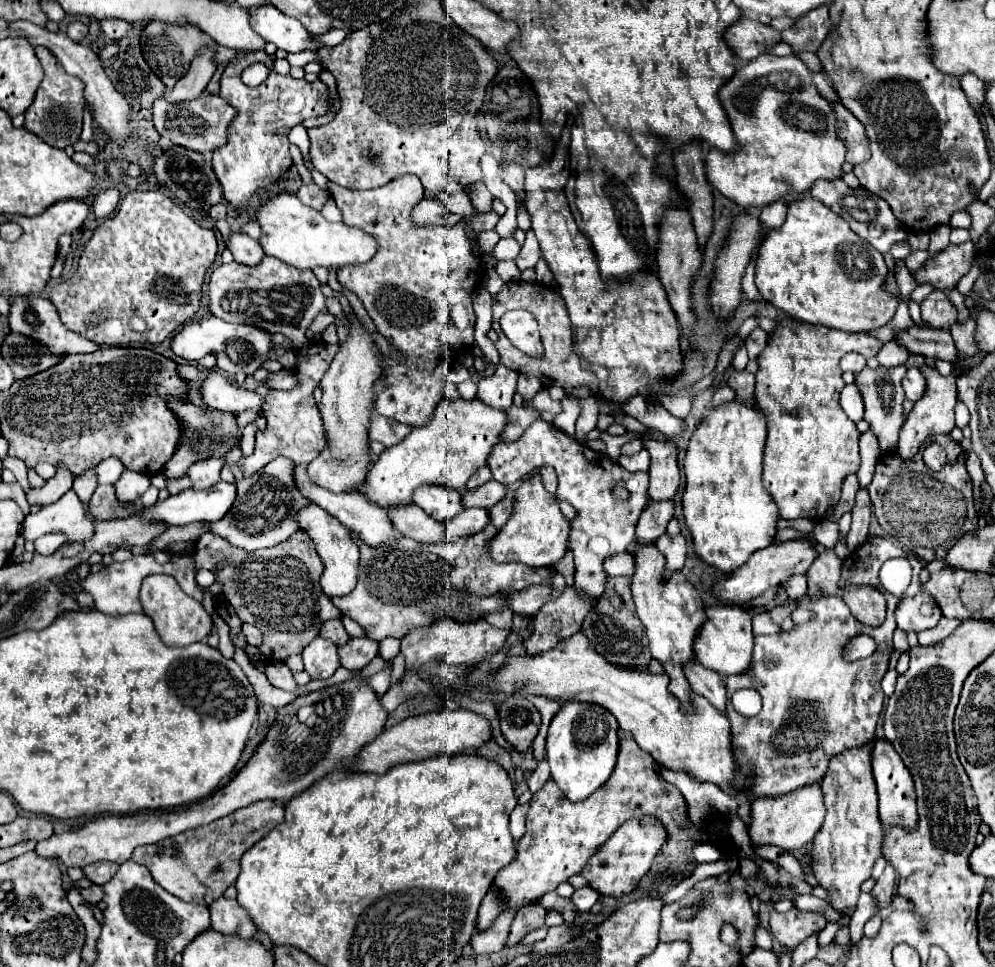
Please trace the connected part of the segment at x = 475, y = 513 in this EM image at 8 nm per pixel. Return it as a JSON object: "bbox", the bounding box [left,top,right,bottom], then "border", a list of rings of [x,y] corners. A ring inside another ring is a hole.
{"bbox":[446,508,490,538],"border":[[[464,508],[452,522],[446,522],[446,536],[448,538],[458,538],[458,536],[472,536],[490,522],[488,510],[480,508]]]}

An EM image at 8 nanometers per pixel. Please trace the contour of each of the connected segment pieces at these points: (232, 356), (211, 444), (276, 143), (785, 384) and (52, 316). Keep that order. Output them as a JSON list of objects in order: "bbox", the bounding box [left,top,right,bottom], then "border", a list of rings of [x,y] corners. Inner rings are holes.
[{"bbox":[172,316,270,374],"border":[[[206,316],[200,320],[194,320],[172,338],[172,352],[188,362],[198,362],[206,354],[216,356],[216,366],[218,368],[246,368],[246,374],[254,374],[262,362],[268,360],[268,350],[270,350],[270,334],[254,328],[254,326],[244,326],[244,324],[228,324],[216,316]]]},{"bbox":[164,398,242,478],"border":[[[168,398],[170,410],[172,414],[176,414],[176,418],[180,418],[180,446],[176,446],[176,456],[172,456],[168,460],[168,466],[164,466],[164,476],[170,478],[182,478],[192,462],[204,460],[204,458],[212,458],[212,456],[224,456],[226,450],[230,450],[232,446],[240,444],[242,436],[238,434],[238,416],[236,414],[228,414],[228,412],[218,412],[218,410],[204,410],[200,406],[194,406],[188,400],[176,400],[176,398]]]},{"bbox":[212,50,330,208],"border":[[[262,50],[252,54],[238,52],[236,58],[226,66],[220,84],[220,96],[236,110],[236,116],[228,124],[228,142],[212,154],[212,168],[224,190],[224,198],[234,208],[240,208],[258,188],[274,184],[292,166],[292,156],[288,152],[290,142],[286,136],[278,136],[276,130],[282,126],[296,126],[306,118],[326,114],[330,110],[330,90],[320,80],[306,82],[296,80],[290,74],[282,76],[274,72],[274,60]],[[254,62],[262,62],[270,74],[258,88],[248,88],[240,80],[240,74]]]},{"bbox":[756,320,882,522],"border":[[[782,320],[776,332],[770,334],[768,346],[758,356],[760,370],[756,372],[756,402],[766,412],[768,424],[762,484],[776,502],[780,518],[784,520],[808,518],[814,522],[824,520],[828,508],[836,506],[840,500],[844,478],[848,474],[858,472],[860,430],[840,408],[840,390],[844,388],[844,380],[838,362],[848,352],[860,352],[866,358],[870,358],[876,356],[880,348],[882,344],[866,334],[844,334],[840,330],[790,320]]]},{"bbox":[10,296,100,354],"border":[[[28,296],[28,298],[14,298],[12,306],[10,306],[10,330],[12,332],[22,332],[28,334],[30,338],[42,342],[46,348],[50,348],[52,354],[82,354],[82,352],[96,352],[100,348],[100,344],[86,340],[84,336],[68,330],[60,318],[58,318],[58,310],[56,306],[40,296]]]}]

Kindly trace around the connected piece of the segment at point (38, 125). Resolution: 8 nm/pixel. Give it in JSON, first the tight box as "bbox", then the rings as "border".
{"bbox":[24,46,84,150],"border":[[[36,46],[36,56],[40,58],[42,66],[44,66],[44,80],[38,86],[38,92],[34,96],[32,106],[26,110],[26,122],[24,128],[34,132],[36,136],[40,136],[46,144],[64,150],[66,146],[72,146],[80,140],[80,132],[82,132],[82,114],[84,114],[84,82],[80,82],[78,78],[66,74],[66,70],[62,68],[62,64],[56,60],[56,56],[44,48],[44,46]]]}

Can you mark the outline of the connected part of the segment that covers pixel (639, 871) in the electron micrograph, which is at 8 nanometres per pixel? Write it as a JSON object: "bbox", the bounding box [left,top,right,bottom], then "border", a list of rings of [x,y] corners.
{"bbox":[580,816,668,898],"border":[[[644,816],[642,820],[632,818],[632,820],[624,822],[616,830],[616,834],[612,834],[612,838],[608,838],[608,842],[604,842],[604,846],[600,846],[600,852],[596,852],[586,862],[586,866],[580,874],[602,896],[618,898],[618,896],[630,894],[632,890],[636,890],[640,878],[652,868],[652,862],[654,862],[658,850],[662,848],[662,844],[666,842],[666,838],[668,838],[668,832],[658,818],[650,818],[650,816]]]}

